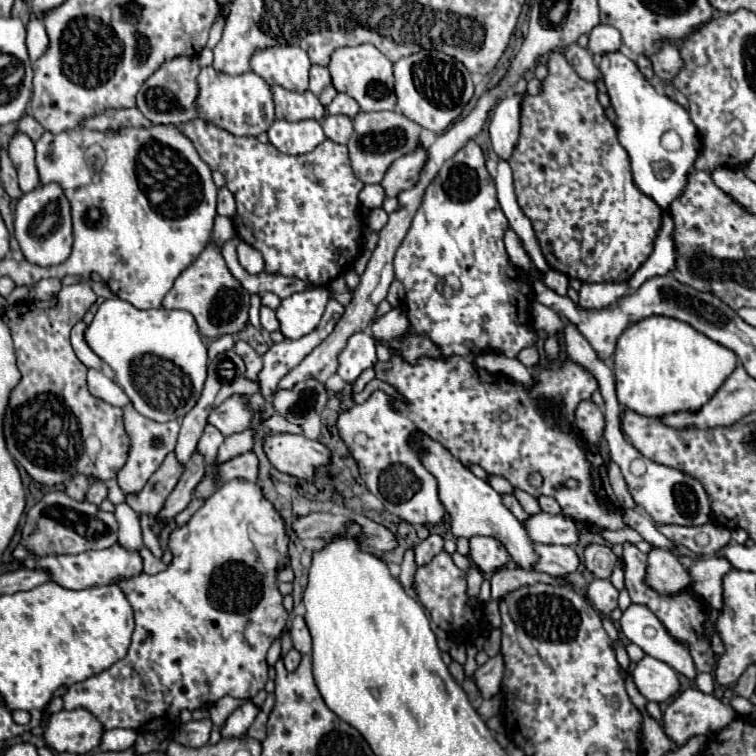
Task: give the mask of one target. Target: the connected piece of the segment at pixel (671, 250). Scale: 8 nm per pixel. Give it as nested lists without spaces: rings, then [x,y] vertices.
[[[663,211],[661,213],[661,227],[657,231],[653,253],[637,269],[637,273],[629,279],[631,289],[637,289],[643,281],[647,281],[647,277],[671,273],[671,269],[675,269],[675,247],[673,247],[673,241],[671,241],[671,229],[673,229],[673,221],[671,221],[669,213]]]

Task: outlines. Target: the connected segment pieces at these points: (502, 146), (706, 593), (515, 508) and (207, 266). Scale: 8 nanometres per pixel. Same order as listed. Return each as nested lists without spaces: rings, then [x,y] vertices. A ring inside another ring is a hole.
[[[509,95],[495,107],[493,119],[489,121],[489,135],[493,151],[499,159],[509,159],[519,139],[519,117],[521,117],[521,95]]]
[[[679,555],[679,561],[691,575],[691,589],[713,609],[721,609],[722,578],[731,563],[725,557]]]
[[[505,493],[505,495],[501,495],[501,499],[503,499],[503,505],[519,519],[519,521],[525,521],[529,515],[521,509],[521,505],[519,505],[519,501],[511,495],[511,493]]]
[[[211,241],[211,245],[193,261],[177,279],[173,289],[165,295],[163,307],[165,309],[183,309],[189,311],[195,317],[195,323],[205,337],[221,337],[221,335],[237,335],[241,333],[249,323],[249,291],[245,291],[243,301],[243,285],[229,273],[225,259],[221,257],[221,251],[217,249],[217,243]]]

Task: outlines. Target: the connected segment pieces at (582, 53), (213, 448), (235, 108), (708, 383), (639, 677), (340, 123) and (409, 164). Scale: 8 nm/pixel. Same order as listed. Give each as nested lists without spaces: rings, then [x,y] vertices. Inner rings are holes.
[[[577,43],[575,45],[569,45],[567,51],[565,51],[565,57],[569,61],[569,65],[575,69],[575,73],[585,79],[585,81],[591,81],[595,83],[597,79],[601,79],[601,71],[595,67],[593,59],[591,59],[591,53],[583,47],[579,47]]]
[[[207,425],[199,443],[197,443],[197,453],[203,457],[205,463],[215,463],[217,459],[217,449],[223,443],[223,435],[219,433],[219,429],[215,429],[213,425]]]
[[[203,67],[197,75],[197,85],[199,95],[195,99],[195,107],[199,119],[217,125],[219,129],[225,129],[237,137],[257,137],[259,133],[267,131],[275,121],[271,89],[263,81],[263,77],[259,77],[253,71],[231,77],[227,73],[215,71],[213,67]]]
[[[653,315],[633,323],[617,341],[617,397],[621,405],[647,417],[661,417],[679,409],[699,409],[733,373],[735,365],[737,355],[731,349],[711,341],[683,321]]]
[[[645,655],[635,665],[635,669],[631,671],[631,679],[647,701],[661,703],[671,699],[679,691],[677,671],[651,655]]]
[[[327,115],[323,121],[321,121],[321,127],[323,127],[323,133],[327,139],[335,141],[335,143],[341,143],[345,145],[353,133],[353,123],[349,117],[343,117],[343,115]]]
[[[419,147],[415,153],[395,161],[387,169],[387,173],[381,181],[385,195],[397,197],[403,189],[409,189],[411,185],[415,185],[415,181],[419,179],[419,169],[423,167],[423,161],[427,161],[427,149],[425,147]]]

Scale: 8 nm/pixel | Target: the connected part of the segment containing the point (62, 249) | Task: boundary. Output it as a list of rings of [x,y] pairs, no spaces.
[[[41,185],[31,193],[25,193],[15,207],[13,223],[15,239],[25,255],[25,259],[39,267],[51,267],[63,263],[71,253],[71,207],[59,185]]]

